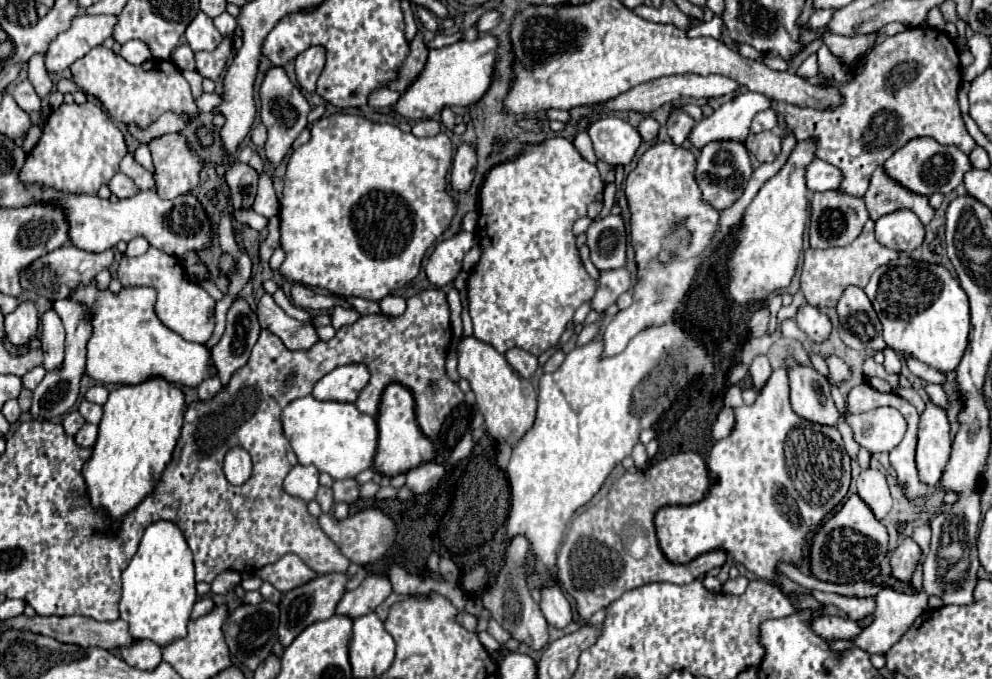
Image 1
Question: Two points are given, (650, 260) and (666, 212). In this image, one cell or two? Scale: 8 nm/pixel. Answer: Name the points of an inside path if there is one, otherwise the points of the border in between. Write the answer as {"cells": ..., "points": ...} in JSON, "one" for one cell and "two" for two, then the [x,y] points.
{"cells":"one","points":[[653,232]]}

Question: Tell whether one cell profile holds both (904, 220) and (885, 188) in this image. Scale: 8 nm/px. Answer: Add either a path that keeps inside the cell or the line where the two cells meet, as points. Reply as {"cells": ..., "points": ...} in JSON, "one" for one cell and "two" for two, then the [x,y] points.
{"cells":"two","points":[[875,221],[886,214],[890,214],[890,212],[908,209],[918,216],[920,222],[925,227]]}

